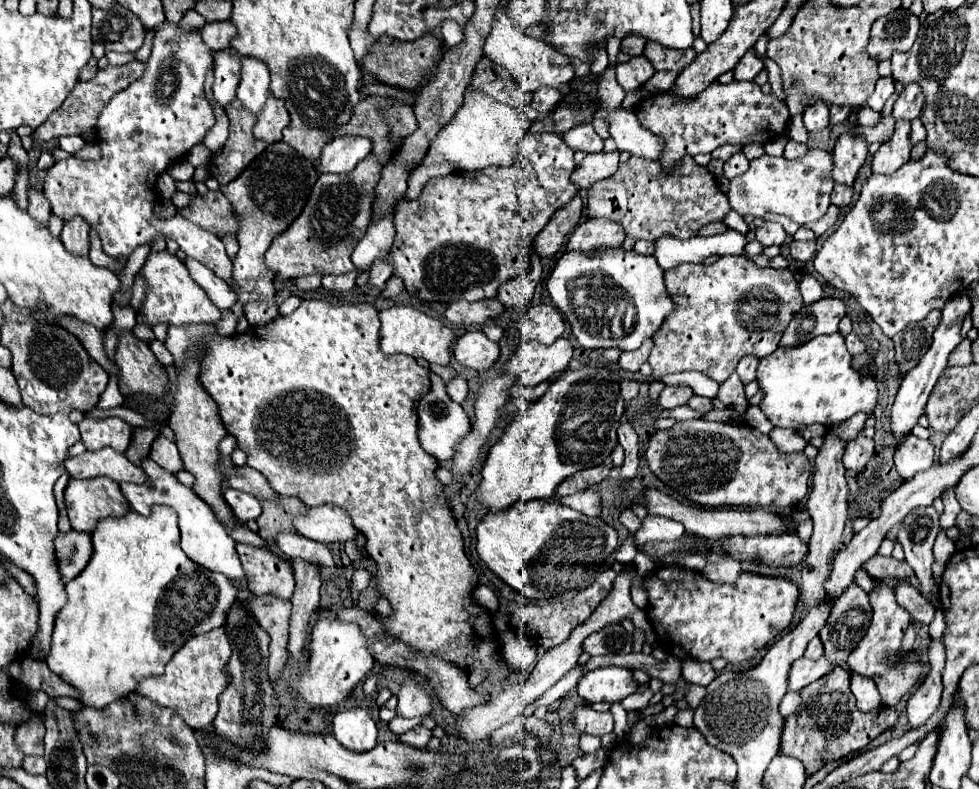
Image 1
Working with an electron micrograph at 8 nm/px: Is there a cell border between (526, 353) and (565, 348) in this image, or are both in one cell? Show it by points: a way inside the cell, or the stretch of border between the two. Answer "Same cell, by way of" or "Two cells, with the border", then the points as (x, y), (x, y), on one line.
Same cell, by way of (546, 354)

